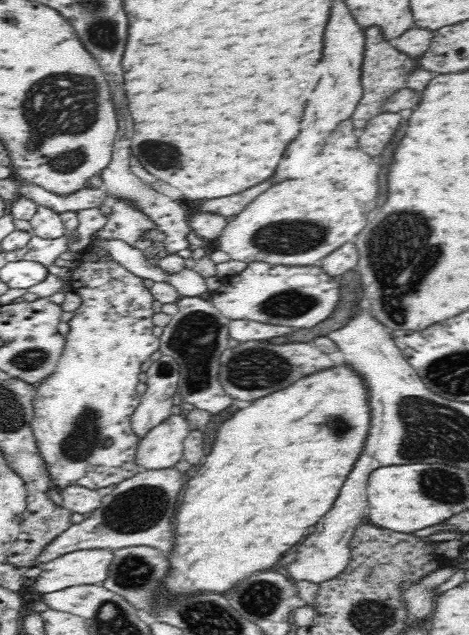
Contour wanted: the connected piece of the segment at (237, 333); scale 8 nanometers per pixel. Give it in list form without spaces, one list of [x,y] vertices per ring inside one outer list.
[[[231,320],[229,322],[229,334],[239,343],[270,340],[284,334],[290,334],[292,328],[290,326],[280,326],[278,324],[264,324],[257,320]]]

